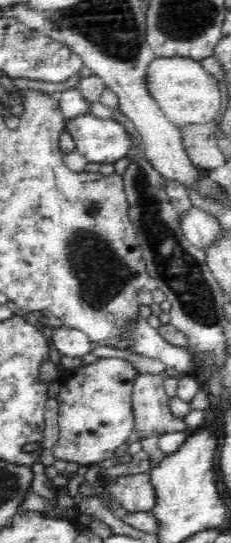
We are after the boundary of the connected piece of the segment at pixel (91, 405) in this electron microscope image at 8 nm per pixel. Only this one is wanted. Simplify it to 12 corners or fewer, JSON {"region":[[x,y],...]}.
{"region":[[99,357],[62,381],[55,458],[114,458],[138,371]]}

